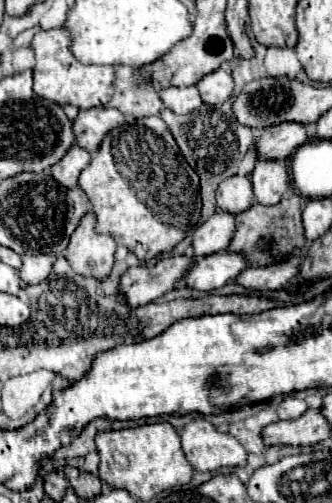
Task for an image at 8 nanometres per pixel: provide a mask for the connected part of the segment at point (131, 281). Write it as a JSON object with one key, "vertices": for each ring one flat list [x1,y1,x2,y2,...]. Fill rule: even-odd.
{"vertices":[[166,257,154,265,128,269,120,279,120,291,130,307,140,307,172,291,194,265,194,257]]}

